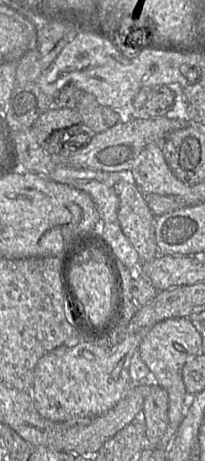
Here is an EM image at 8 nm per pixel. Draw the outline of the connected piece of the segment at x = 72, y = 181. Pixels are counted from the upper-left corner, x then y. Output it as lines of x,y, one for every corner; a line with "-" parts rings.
57,165
46,177
89,194
103,222
118,221
119,198
115,184
123,178
129,178
129,171
104,172

